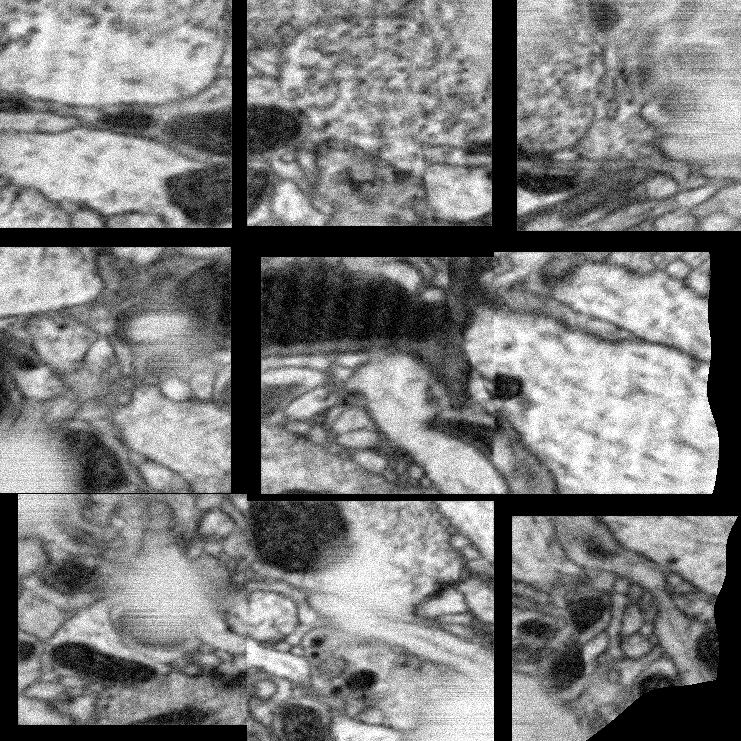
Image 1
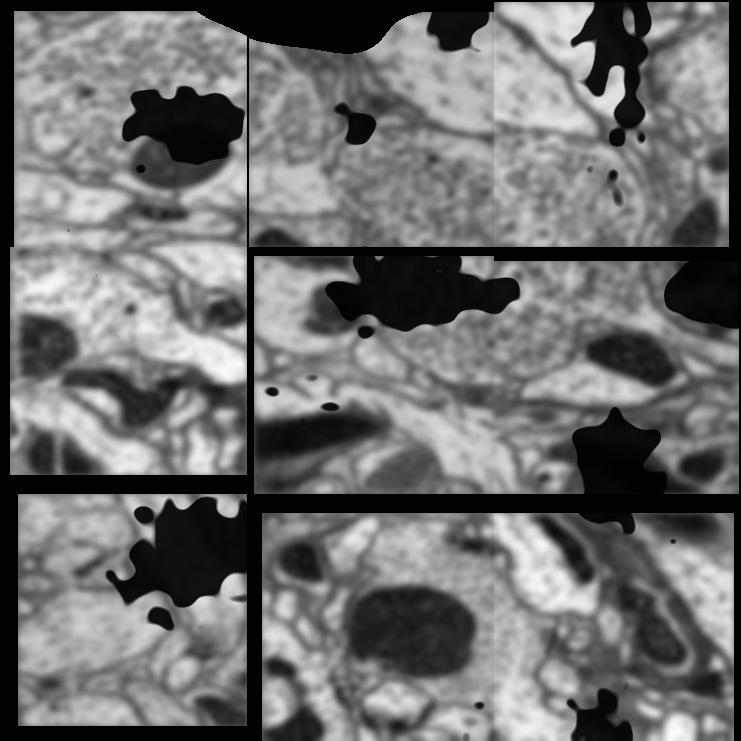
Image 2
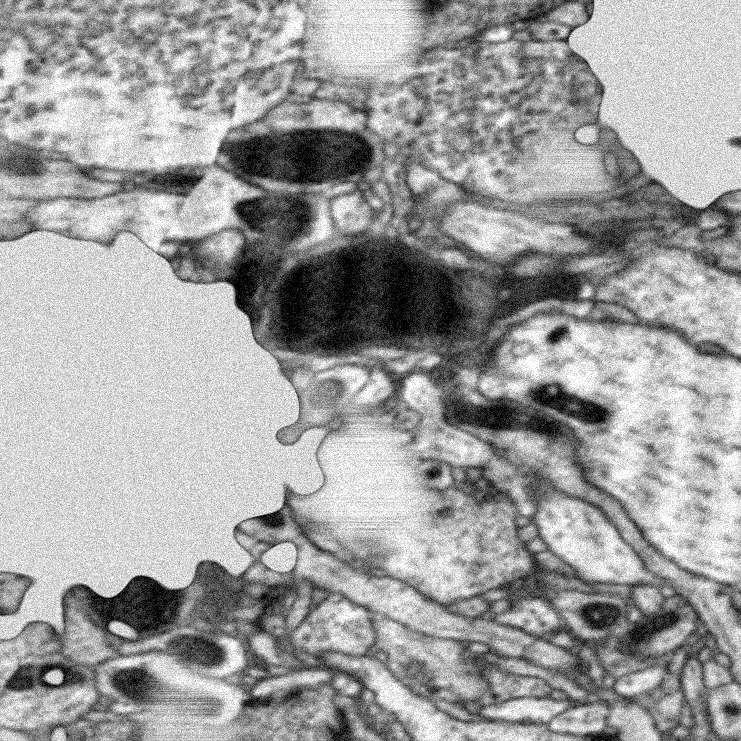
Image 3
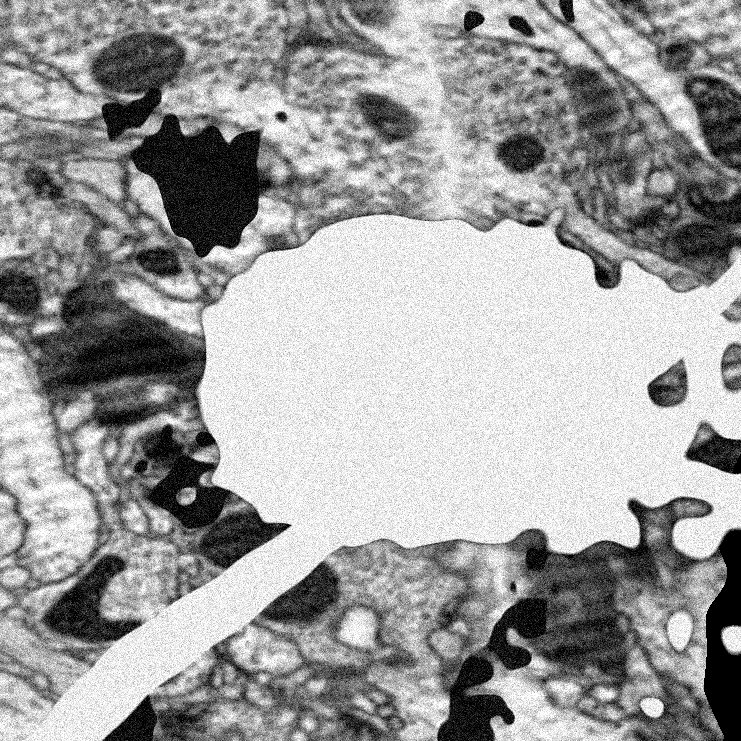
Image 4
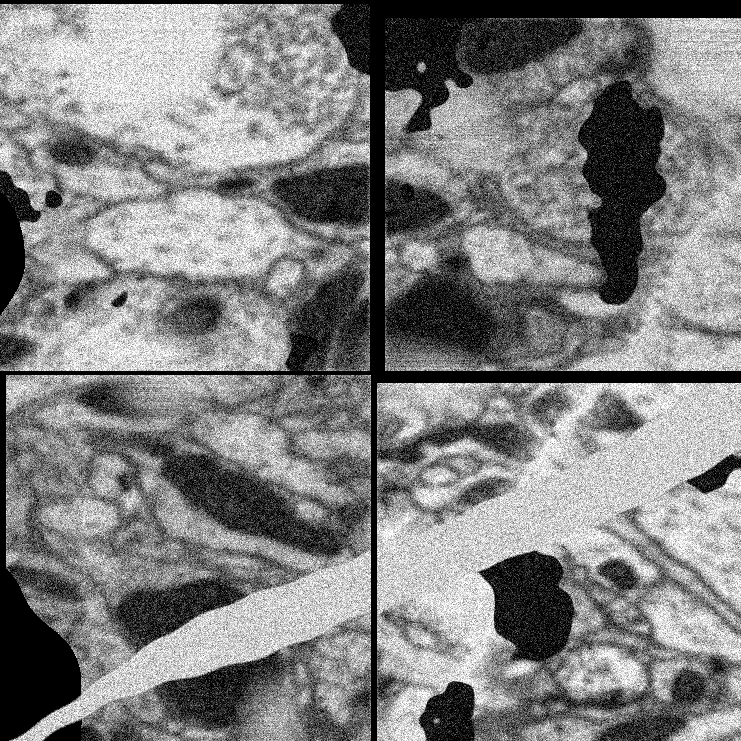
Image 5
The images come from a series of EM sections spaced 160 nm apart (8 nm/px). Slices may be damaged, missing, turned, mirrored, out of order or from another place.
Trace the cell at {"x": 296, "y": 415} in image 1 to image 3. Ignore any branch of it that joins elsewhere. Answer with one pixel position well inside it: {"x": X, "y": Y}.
{"x": 379, "y": 389}

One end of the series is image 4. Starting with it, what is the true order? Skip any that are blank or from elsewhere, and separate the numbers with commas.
4, 2, 1, 3, 5

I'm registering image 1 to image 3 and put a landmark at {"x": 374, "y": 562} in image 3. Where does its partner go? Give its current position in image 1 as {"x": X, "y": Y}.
{"x": 298, "y": 562}

